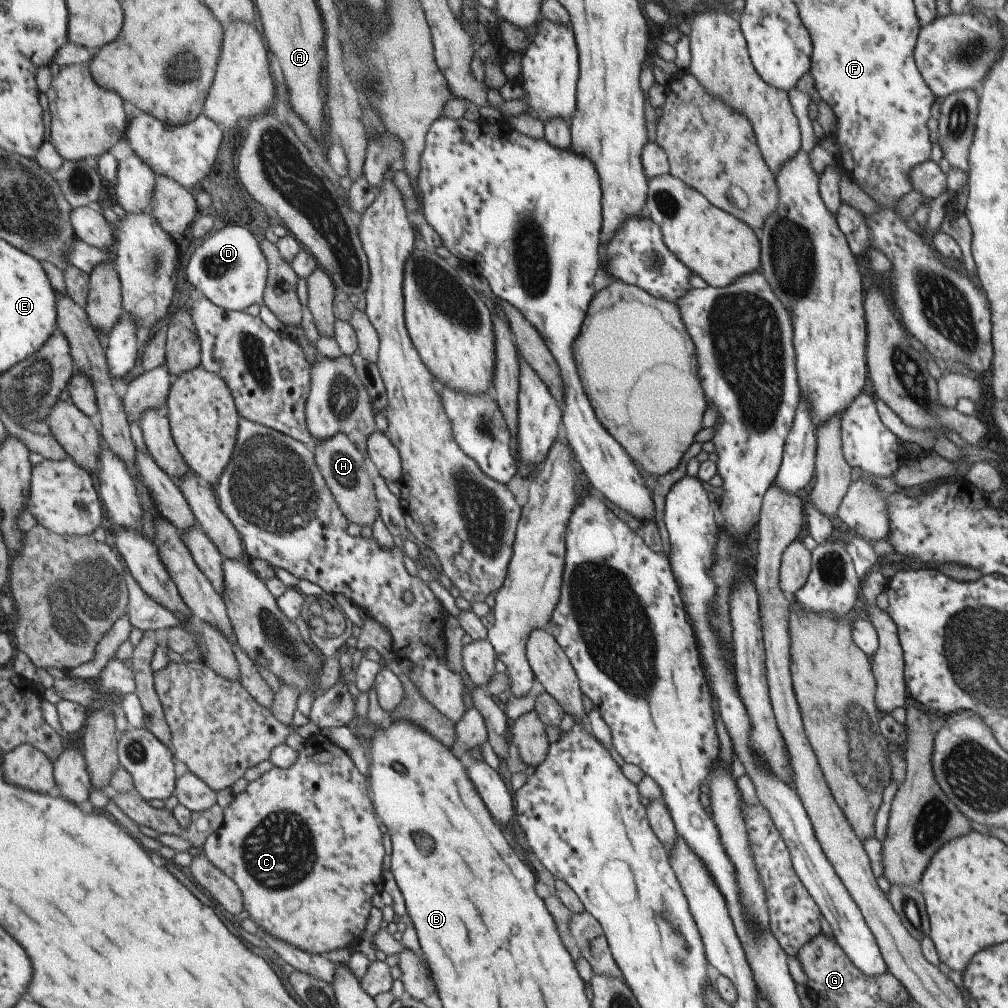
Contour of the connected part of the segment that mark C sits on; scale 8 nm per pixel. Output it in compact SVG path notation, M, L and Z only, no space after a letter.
M317 736L312 741L300 742L296 753L297 758L289 768L281 770L272 766L259 778L249 781L243 792L233 796L232 802L222 810L221 826L207 836L207 840L203 842L202 852L213 866L216 866L237 885L242 896L243 910L249 914L249 919L257 927L261 928L263 932L267 932L269 936L283 940L303 952L320 955L323 952L339 950L339 948L345 948L349 945L355 947L359 943L369 910L371 910L371 898L380 891L383 884L381 858L385 852L382 844L383 836L379 831L378 821L370 803L368 782L363 774L353 766L349 755L342 748L335 746L321 736Z

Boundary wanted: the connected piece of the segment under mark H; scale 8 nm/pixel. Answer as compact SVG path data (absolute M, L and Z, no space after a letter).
M335 432L327 440L315 441L312 453L327 490L331 492L337 508L347 518L347 522L361 527L372 526L378 512L372 471L364 455L347 439L347 433Z

